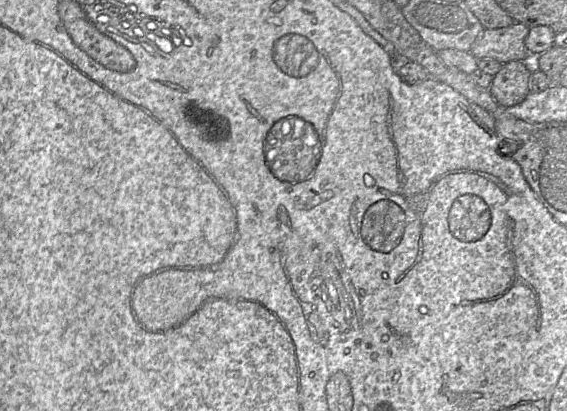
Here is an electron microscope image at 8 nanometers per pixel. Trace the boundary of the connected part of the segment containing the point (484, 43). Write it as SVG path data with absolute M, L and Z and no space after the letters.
M517 22L504 28L484 29L469 52L478 60L491 58L501 64L531 60L525 47L529 29Z

